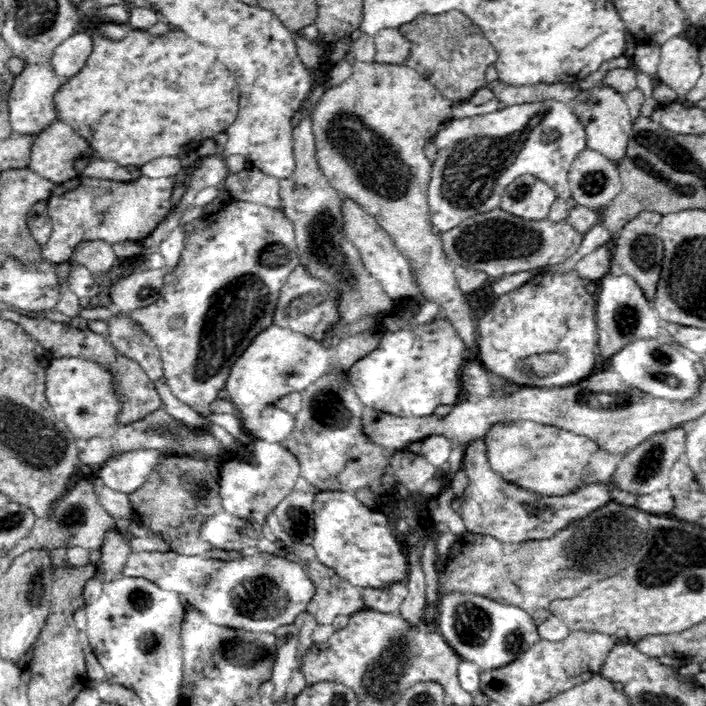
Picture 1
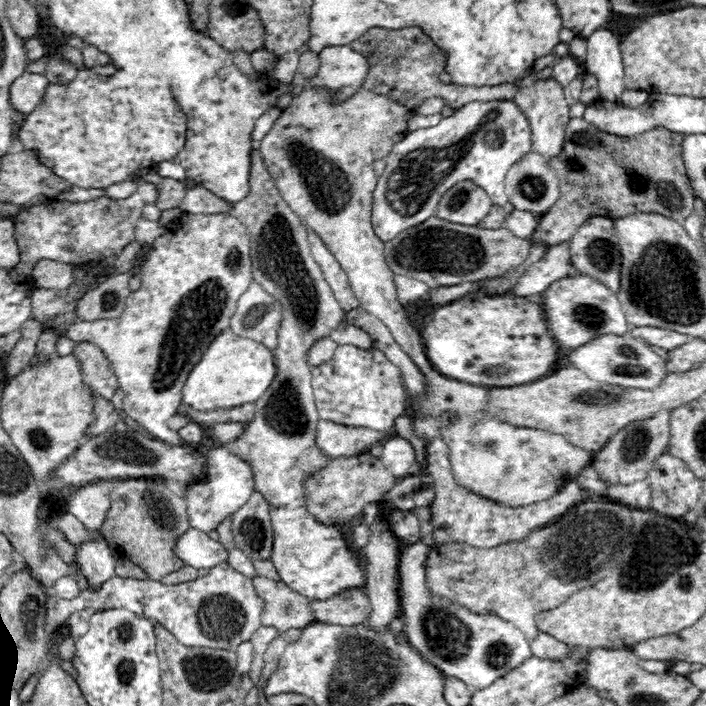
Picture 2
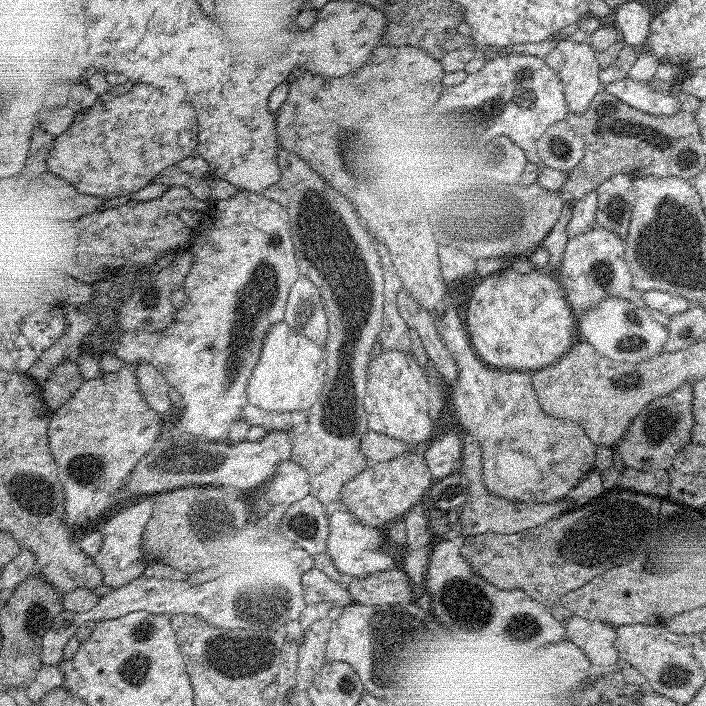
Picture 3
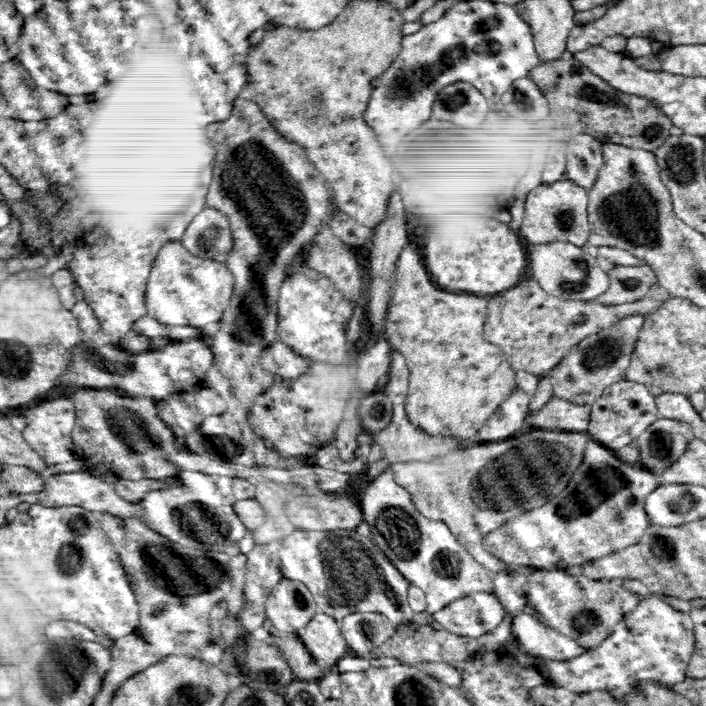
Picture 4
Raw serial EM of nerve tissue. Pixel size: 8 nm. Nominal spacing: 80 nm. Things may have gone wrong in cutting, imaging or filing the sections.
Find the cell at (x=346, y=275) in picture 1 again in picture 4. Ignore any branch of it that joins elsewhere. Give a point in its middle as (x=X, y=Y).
(x=262, y=182)

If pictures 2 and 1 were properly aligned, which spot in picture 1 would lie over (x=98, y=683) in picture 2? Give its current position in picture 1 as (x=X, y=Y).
(x=105, y=649)

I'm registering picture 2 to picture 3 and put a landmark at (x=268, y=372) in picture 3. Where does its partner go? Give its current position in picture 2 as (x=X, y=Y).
(x=201, y=372)

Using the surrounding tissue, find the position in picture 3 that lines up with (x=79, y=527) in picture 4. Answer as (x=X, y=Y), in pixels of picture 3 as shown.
(x=141, y=631)

